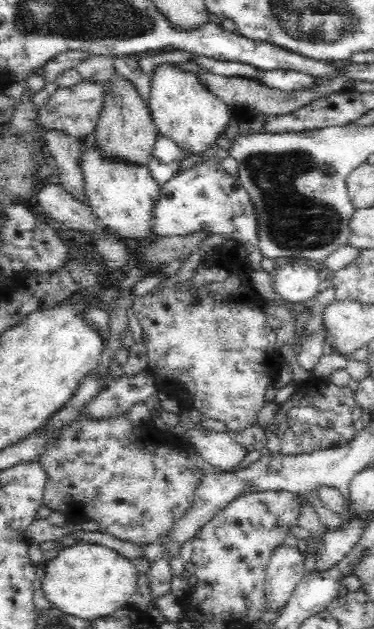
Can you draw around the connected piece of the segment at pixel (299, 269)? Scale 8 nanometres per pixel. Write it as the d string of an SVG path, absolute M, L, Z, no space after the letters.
M302 261L282 265L275 270L274 292L285 301L310 303L323 288L318 271Z

